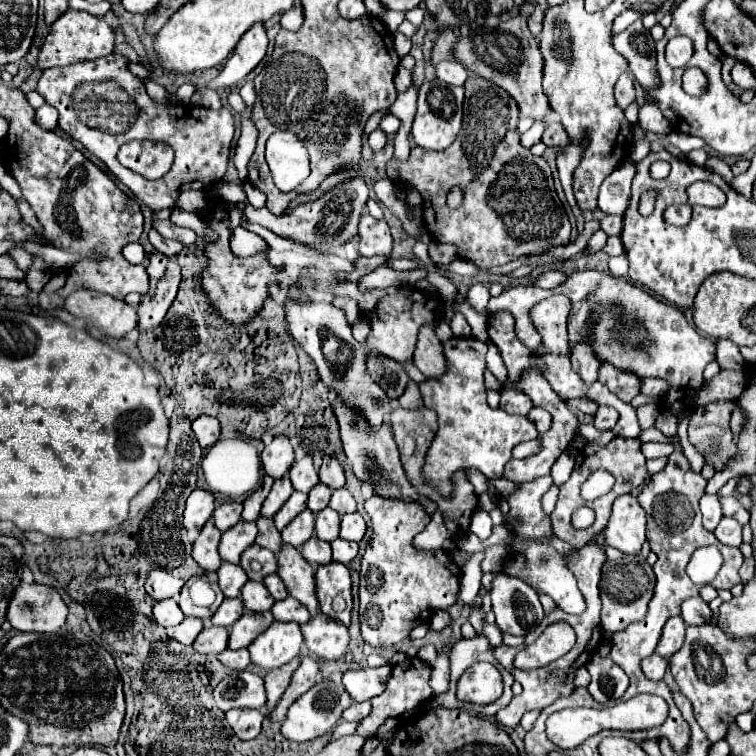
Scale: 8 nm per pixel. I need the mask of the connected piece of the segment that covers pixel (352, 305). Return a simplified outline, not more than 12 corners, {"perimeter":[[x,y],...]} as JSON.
{"perimeter":[[336,298],[350,324],[358,318],[358,304],[352,298]]}

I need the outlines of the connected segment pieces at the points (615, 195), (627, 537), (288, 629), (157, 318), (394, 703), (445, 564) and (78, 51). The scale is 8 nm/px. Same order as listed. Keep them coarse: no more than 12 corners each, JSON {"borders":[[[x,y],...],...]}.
{"borders":[[[636,164],[618,166],[600,186],[598,208],[624,214]],[[634,494],[614,500],[604,540],[640,554],[646,516]],[[276,620],[248,648],[264,670],[302,650],[300,626]],[[156,250],[138,330],[164,320],[180,284],[180,266]],[[418,657],[394,664],[386,690],[356,734],[372,738],[388,718],[430,700],[431,667]],[[372,496],[362,638],[402,642],[456,604],[460,568],[418,552],[422,506]],[[68,10],[50,26],[38,68],[112,54],[102,18]]]}

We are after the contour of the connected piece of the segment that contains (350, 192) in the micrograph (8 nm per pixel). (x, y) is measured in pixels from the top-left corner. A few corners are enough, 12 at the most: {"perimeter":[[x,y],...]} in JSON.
{"perimeter":[[358,178],[290,212],[254,208],[240,184],[216,184],[246,204],[248,222],[328,252],[354,238],[368,200]]}

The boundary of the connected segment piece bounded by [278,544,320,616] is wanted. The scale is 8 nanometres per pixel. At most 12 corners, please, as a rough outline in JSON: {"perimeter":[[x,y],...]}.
{"perimeter":[[282,546],[278,576],[312,616],[320,610],[314,572],[300,550]]}

